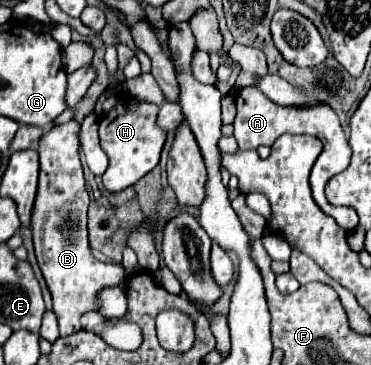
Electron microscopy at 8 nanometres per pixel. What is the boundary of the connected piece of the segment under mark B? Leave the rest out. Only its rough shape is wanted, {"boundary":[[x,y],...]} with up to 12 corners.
{"boundary":[[81,121],[39,141],[35,255],[61,335],[121,263],[89,251]]}

